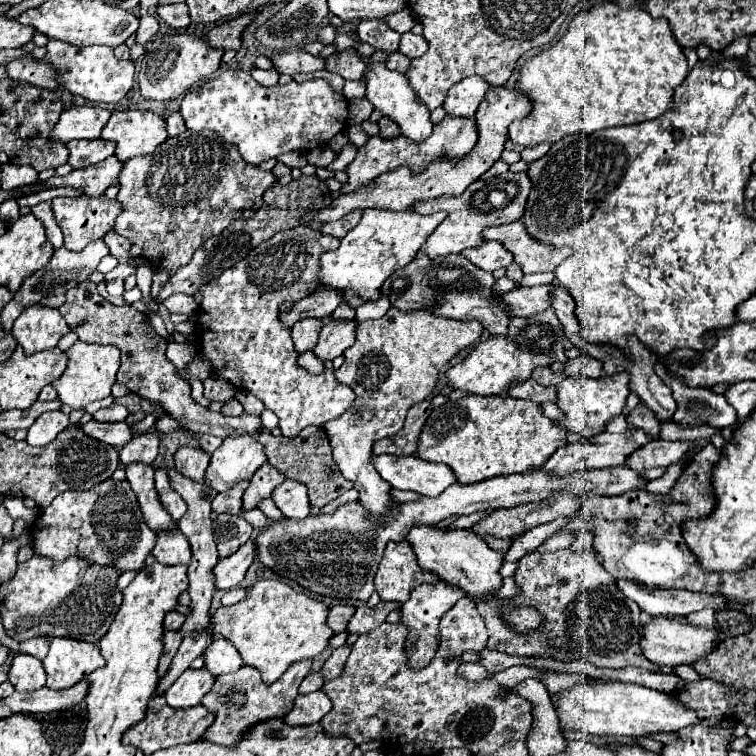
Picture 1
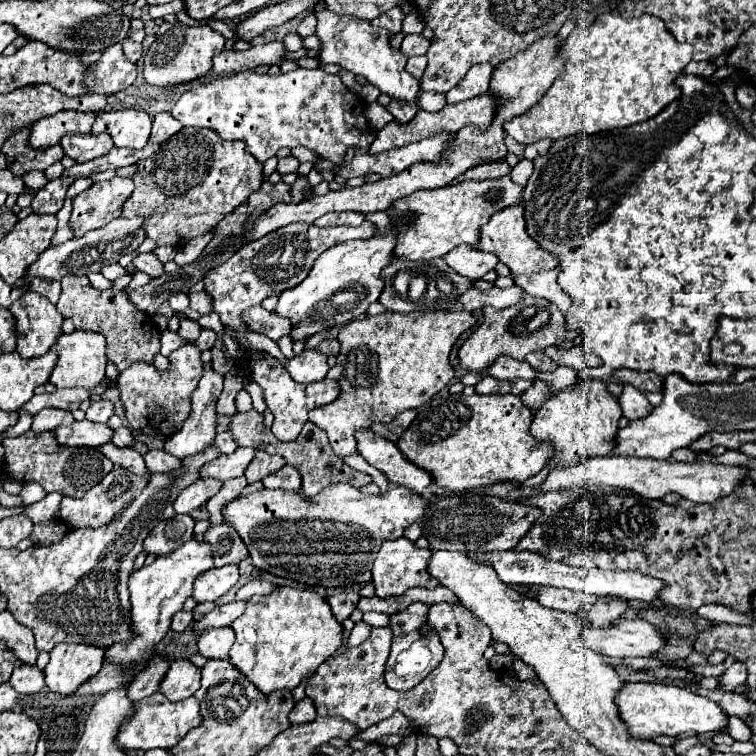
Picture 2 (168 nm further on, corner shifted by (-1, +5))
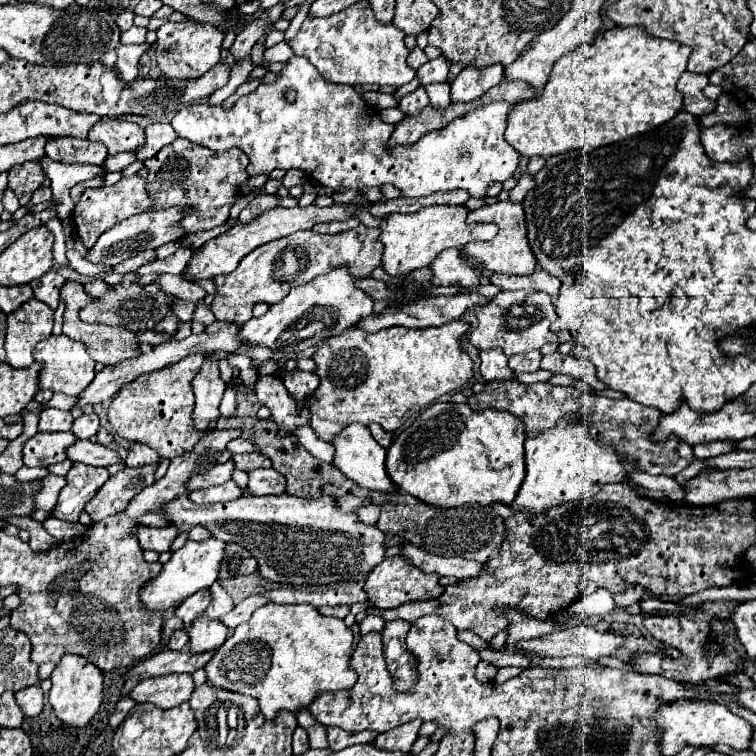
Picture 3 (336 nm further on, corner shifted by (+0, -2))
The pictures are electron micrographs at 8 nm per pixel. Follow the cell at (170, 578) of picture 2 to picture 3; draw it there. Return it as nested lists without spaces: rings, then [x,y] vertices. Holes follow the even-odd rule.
[[[211,537],[207,541],[187,541],[181,549],[173,551],[171,559],[163,565],[159,575],[153,577],[151,581],[147,581],[143,585],[143,589],[139,591],[139,597],[141,597],[143,605],[147,607],[147,611],[151,611],[151,613],[173,611],[189,595],[193,595],[201,589],[209,589],[217,581],[219,561],[223,559],[223,549],[225,549],[225,543]]]

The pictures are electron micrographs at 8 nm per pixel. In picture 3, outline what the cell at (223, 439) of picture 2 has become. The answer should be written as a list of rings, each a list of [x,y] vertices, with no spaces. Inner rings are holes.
[[[235,439],[235,441],[227,443],[227,449],[231,451],[231,455],[237,455],[237,453],[251,453],[251,451],[255,451],[255,447],[251,445],[251,441],[247,441],[247,439]]]

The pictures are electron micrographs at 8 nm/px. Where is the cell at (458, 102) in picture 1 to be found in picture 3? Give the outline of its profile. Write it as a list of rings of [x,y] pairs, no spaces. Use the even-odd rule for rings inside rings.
[[[489,65],[487,69],[471,69],[467,67],[451,85],[451,101],[453,103],[467,103],[475,101],[491,87],[501,83],[503,79],[503,65]]]

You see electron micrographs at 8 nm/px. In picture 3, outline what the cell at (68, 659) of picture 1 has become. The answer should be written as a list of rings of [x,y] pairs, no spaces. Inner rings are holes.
[[[65,653],[51,673],[51,691],[49,691],[49,703],[55,711],[55,715],[71,727],[83,727],[87,725],[93,715],[99,711],[101,705],[101,691],[103,691],[103,673],[97,665],[93,665],[87,657]]]

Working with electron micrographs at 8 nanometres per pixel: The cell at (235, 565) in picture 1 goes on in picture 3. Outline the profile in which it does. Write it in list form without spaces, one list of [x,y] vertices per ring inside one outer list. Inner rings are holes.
[[[199,591],[191,597],[185,599],[183,605],[179,605],[179,609],[175,609],[175,615],[181,617],[185,621],[185,625],[191,625],[193,619],[197,619],[199,615],[203,615],[203,611],[211,605],[211,591]]]

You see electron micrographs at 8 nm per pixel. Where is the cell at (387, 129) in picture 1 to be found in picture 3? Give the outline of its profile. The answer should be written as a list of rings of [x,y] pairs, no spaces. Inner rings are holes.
[[[419,87],[417,91],[405,95],[401,101],[399,101],[399,109],[407,115],[407,117],[417,117],[425,107],[427,107],[429,99],[427,99],[427,93],[423,87]]]

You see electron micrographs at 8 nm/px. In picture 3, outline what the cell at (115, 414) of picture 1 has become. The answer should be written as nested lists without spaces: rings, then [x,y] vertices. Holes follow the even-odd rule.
[[[91,413],[91,415],[81,415],[79,419],[75,419],[71,431],[73,431],[79,439],[91,439],[91,437],[99,431],[99,427],[101,427],[99,417],[97,417],[95,413]]]

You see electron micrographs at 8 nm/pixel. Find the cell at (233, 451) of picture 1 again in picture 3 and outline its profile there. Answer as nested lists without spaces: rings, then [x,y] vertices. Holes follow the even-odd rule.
[[[233,461],[215,465],[211,471],[203,473],[203,475],[195,475],[193,479],[189,479],[187,481],[187,487],[189,487],[189,491],[193,491],[193,489],[221,485],[221,483],[225,483],[225,481],[229,481],[233,477],[233,471],[235,471],[235,463]]]

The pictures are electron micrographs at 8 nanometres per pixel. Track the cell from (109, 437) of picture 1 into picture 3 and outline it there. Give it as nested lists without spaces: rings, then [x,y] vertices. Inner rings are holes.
[[[37,433],[23,447],[23,461],[27,467],[45,467],[67,459],[67,449],[79,439],[67,433]]]

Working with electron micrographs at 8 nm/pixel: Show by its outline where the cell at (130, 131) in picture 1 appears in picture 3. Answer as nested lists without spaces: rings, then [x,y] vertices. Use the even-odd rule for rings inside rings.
[[[113,117],[113,119],[101,119],[91,127],[89,133],[91,141],[101,141],[107,145],[109,155],[125,153],[125,151],[137,151],[145,143],[145,131],[127,119]]]

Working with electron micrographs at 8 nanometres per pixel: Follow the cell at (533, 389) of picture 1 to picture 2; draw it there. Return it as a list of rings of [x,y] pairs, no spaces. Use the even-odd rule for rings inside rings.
[[[504,354],[496,358],[496,362],[492,362],[486,374],[498,380],[516,380],[516,378],[534,380],[536,378],[536,370],[532,370],[532,366],[528,366],[526,362],[516,362],[514,358],[508,358]]]

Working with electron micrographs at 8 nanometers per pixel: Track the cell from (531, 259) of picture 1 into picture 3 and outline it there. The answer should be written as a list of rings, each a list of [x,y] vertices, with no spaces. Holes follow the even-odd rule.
[[[497,201],[491,205],[483,205],[475,211],[469,213],[469,221],[489,221],[489,223],[497,223],[499,225],[499,233],[495,235],[495,239],[487,241],[487,243],[467,243],[463,247],[463,253],[467,253],[469,257],[477,259],[479,263],[483,263],[485,269],[493,271],[493,273],[505,273],[505,275],[531,275],[537,267],[535,255],[531,253],[531,247],[527,243],[527,231],[525,231],[525,213],[523,207],[519,203],[511,203],[511,201]]]

